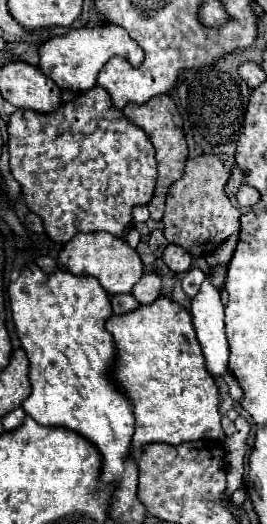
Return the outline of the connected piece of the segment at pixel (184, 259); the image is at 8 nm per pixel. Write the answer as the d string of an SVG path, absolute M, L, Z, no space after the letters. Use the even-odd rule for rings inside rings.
M168 244L164 254L162 254L166 266L172 270L172 272L188 272L190 270L190 264L192 264L192 258L190 254L182 248L182 246L176 246L176 244Z

